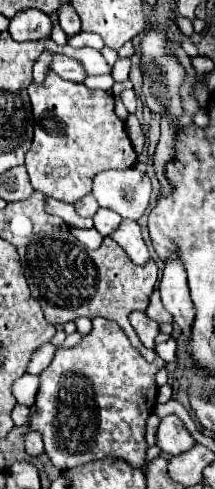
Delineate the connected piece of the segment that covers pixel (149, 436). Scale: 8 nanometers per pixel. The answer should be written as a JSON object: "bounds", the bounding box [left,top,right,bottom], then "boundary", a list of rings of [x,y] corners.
{"bounds":[146,413,161,447],"boundary":[[[151,413],[146,422],[146,443],[148,443],[148,447],[152,447],[154,443],[156,443],[156,439],[154,439],[154,435],[156,435],[158,426],[160,424],[161,419]]]}

